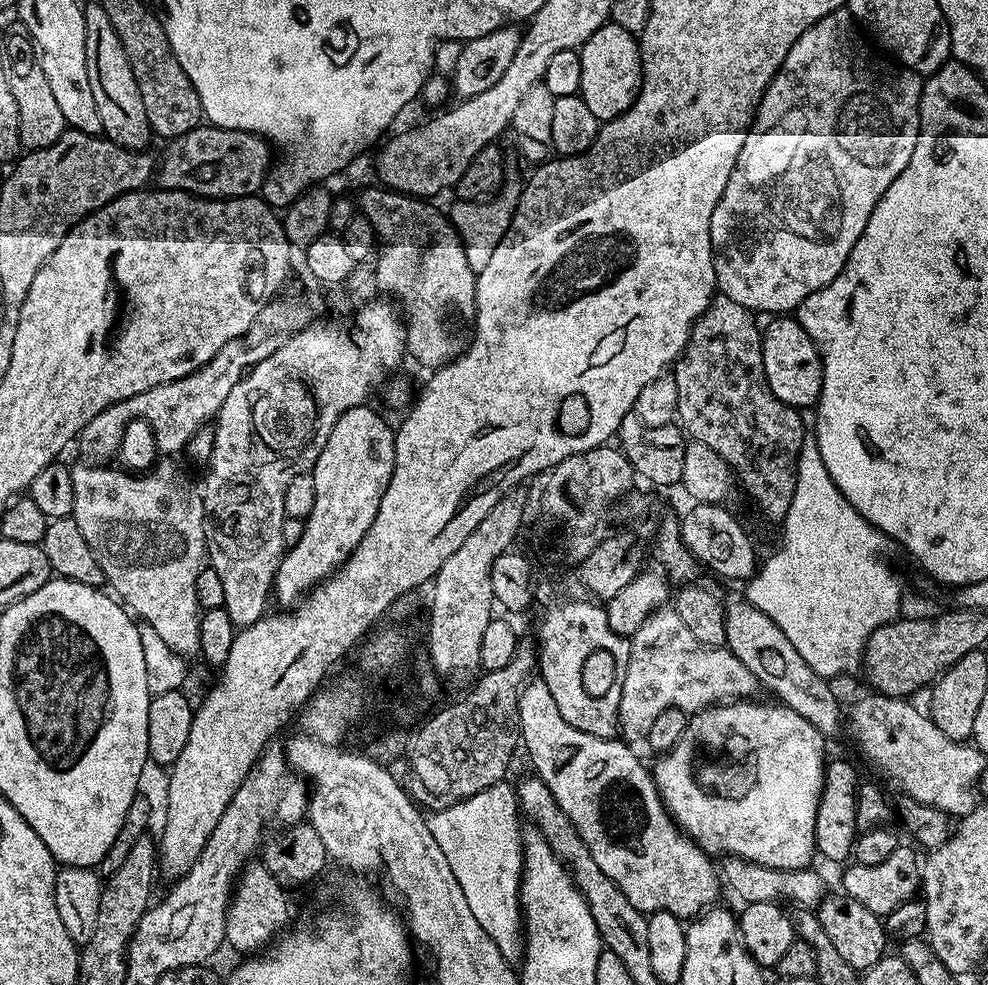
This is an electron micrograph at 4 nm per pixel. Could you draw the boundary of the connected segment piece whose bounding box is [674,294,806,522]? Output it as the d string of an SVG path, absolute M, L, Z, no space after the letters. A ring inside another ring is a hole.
M715 295L710 306L694 322L684 355L674 365L678 382L678 410L683 431L692 440L702 442L714 454L728 463L732 475L744 487L744 492L756 503L756 508L768 520L783 521L790 510L796 485L796 455L802 450L806 425L799 411L790 407L766 382L762 366L762 328L756 325L757 313L746 306L738 306L731 298Z

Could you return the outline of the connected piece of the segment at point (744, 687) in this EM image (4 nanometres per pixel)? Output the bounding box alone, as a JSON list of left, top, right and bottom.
[619,607,758,741]

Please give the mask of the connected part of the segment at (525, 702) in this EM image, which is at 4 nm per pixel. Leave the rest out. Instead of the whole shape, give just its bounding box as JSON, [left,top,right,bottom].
[518,678,722,922]

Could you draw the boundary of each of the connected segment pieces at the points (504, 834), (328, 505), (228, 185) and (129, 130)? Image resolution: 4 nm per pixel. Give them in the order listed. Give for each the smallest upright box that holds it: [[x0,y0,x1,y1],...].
[[428,782,524,962],[274,406,396,610],[158,122,274,196],[84,2,154,152]]

